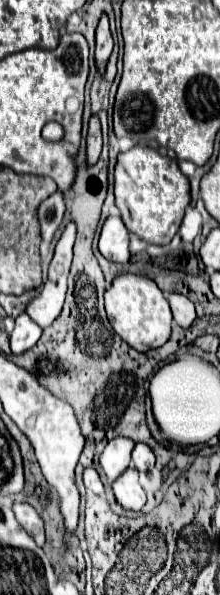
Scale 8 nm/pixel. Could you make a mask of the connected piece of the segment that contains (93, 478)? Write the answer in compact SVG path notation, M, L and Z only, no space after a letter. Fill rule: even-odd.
M87 468L87 470L83 472L83 484L85 484L85 488L87 488L89 492L93 492L93 494L103 494L103 482L101 482L101 478L99 478L99 474L97 474L95 470Z

